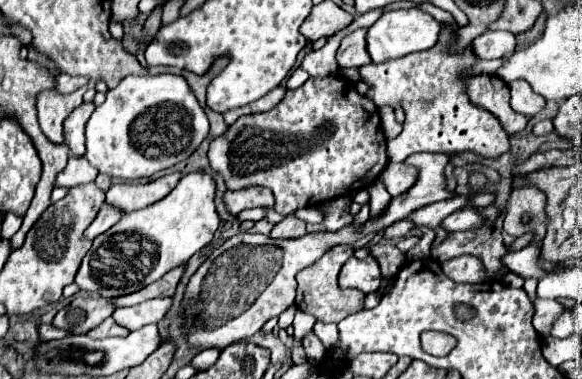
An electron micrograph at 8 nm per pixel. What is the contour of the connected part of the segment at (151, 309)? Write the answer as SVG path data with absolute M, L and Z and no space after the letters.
M167 297L165 299L149 299L139 305L133 305L133 307L117 309L113 313L113 319L119 325L133 331L133 329L141 329L149 323L159 323L169 307L171 307L171 299L167 299Z

